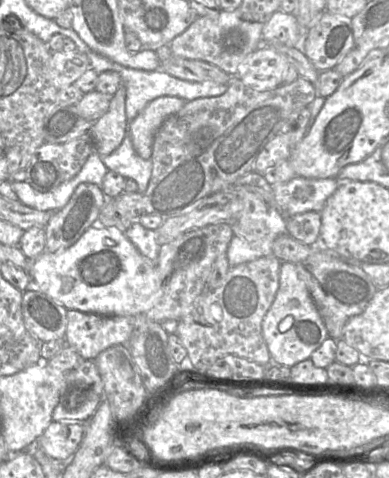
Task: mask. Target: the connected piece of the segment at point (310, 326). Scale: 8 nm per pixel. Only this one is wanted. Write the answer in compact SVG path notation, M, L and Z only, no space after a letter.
M289 261L281 263L279 289L262 322L262 335L272 362L289 368L309 359L329 337L310 291L299 276L297 266L298 264Z

